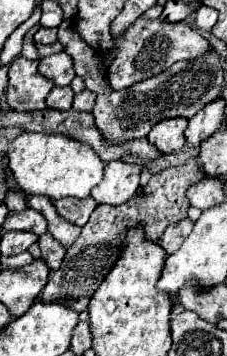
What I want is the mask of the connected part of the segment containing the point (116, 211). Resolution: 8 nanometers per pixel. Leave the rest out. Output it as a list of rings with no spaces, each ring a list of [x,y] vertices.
[[[196,160],[186,162],[184,166],[176,168],[166,168],[150,178],[150,182],[140,188],[128,202],[120,206],[110,206],[110,204],[98,204],[86,226],[82,228],[82,234],[78,240],[66,250],[66,256],[62,260],[62,266],[50,274],[48,286],[42,292],[42,302],[62,302],[68,308],[82,312],[88,308],[90,296],[96,292],[108,270],[114,266],[118,260],[120,248],[122,248],[122,234],[126,228],[142,224],[146,230],[146,236],[154,242],[160,240],[162,232],[166,226],[186,218],[190,202],[186,198],[186,188],[194,182],[200,182],[204,178],[202,168]]]

